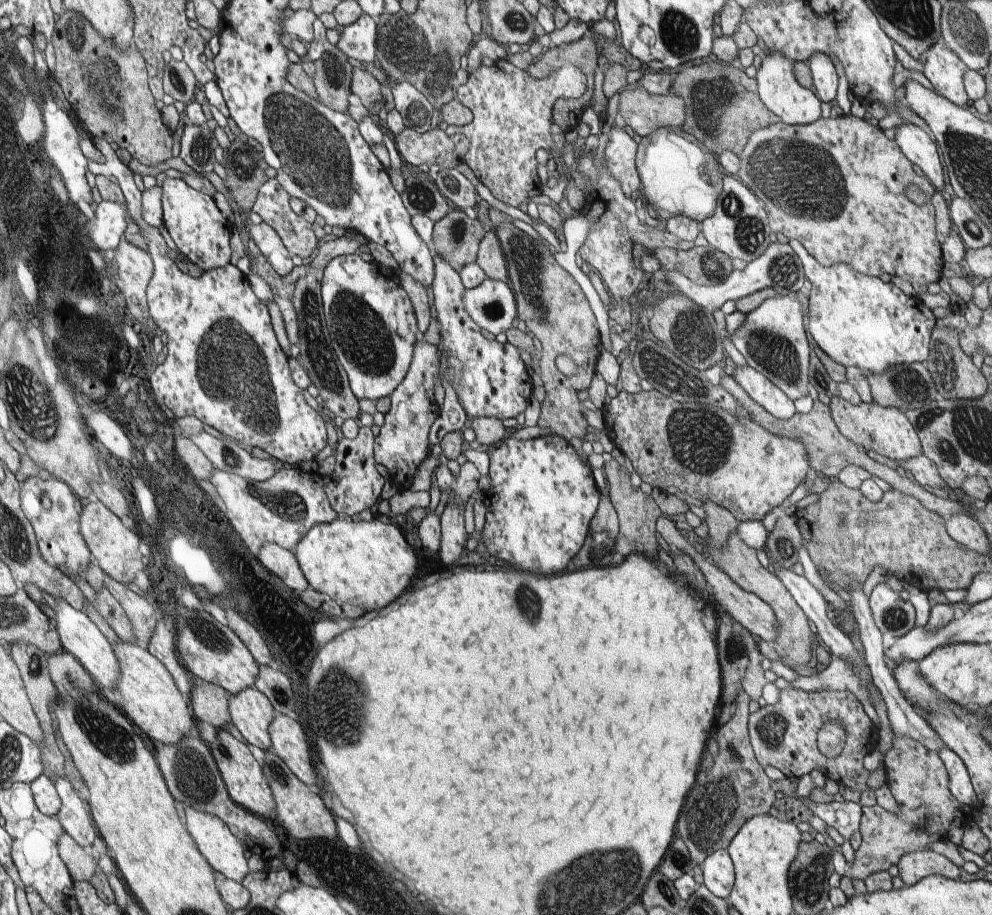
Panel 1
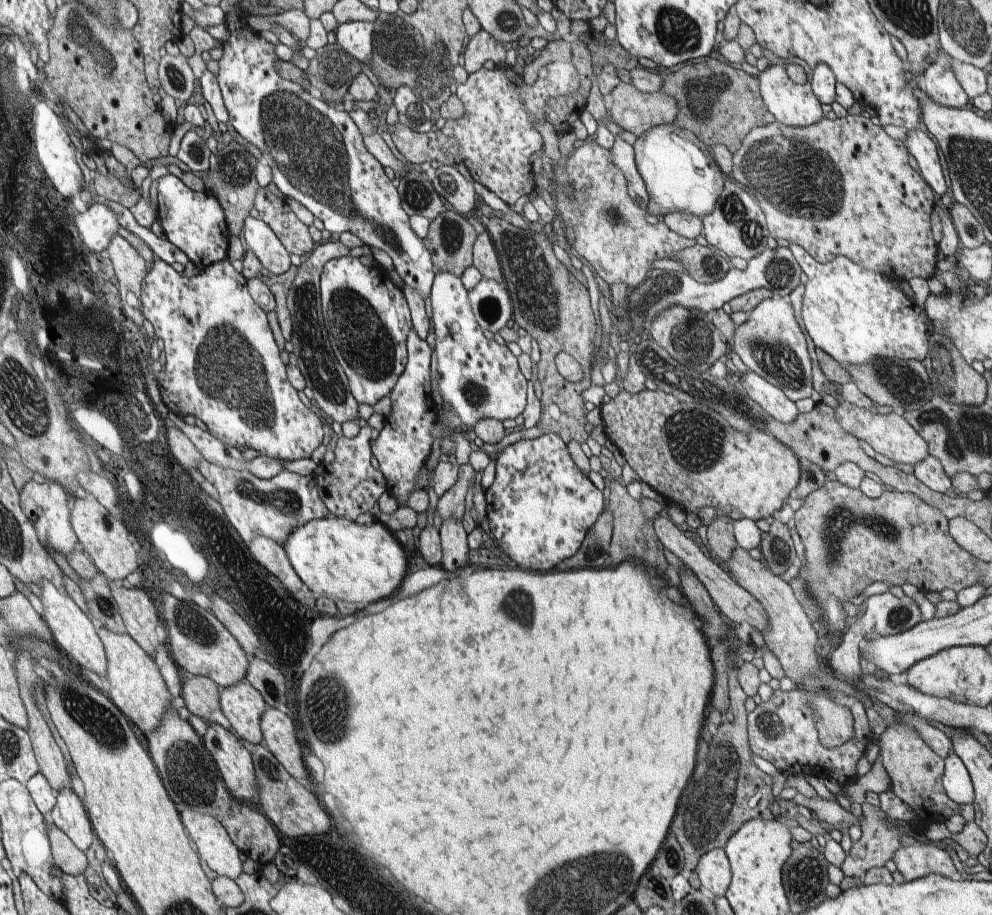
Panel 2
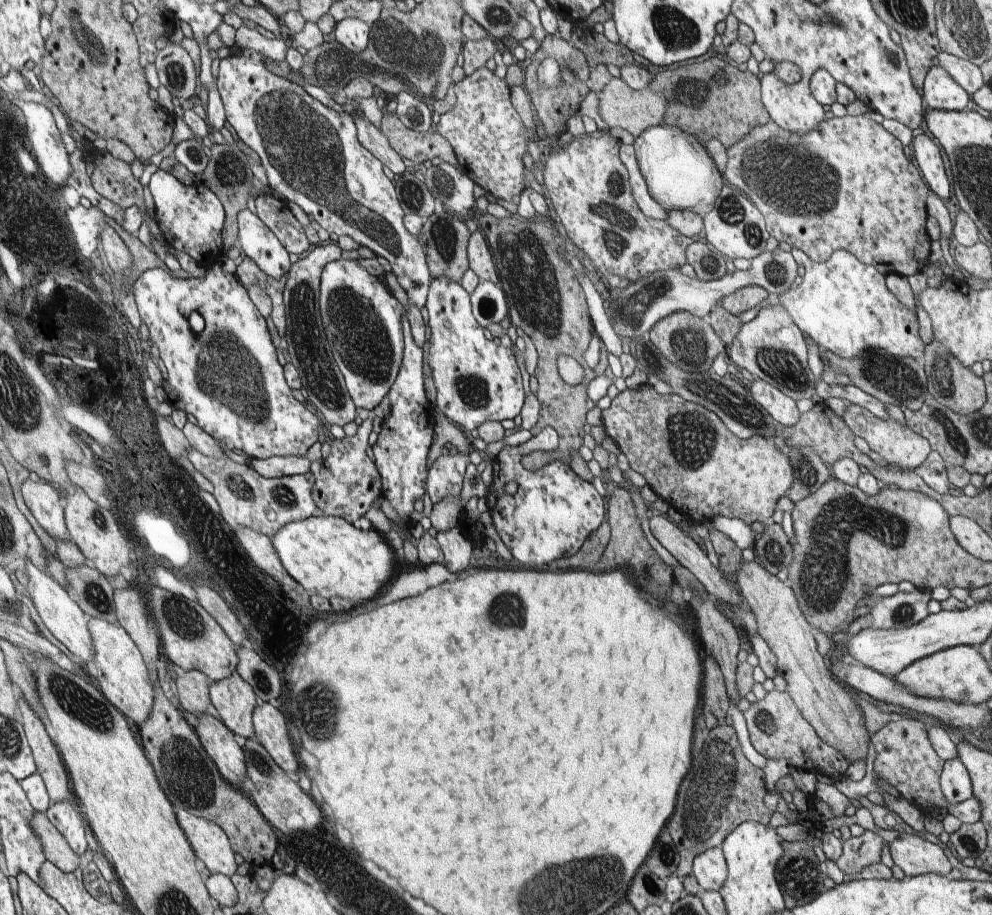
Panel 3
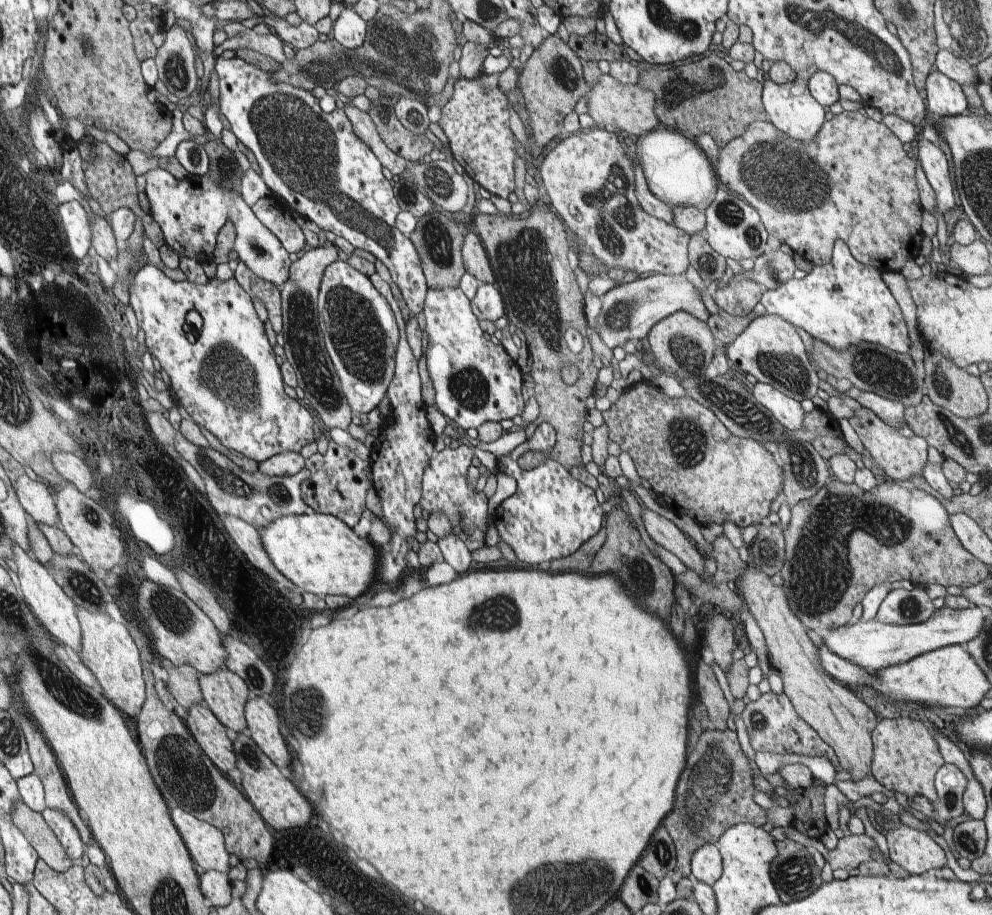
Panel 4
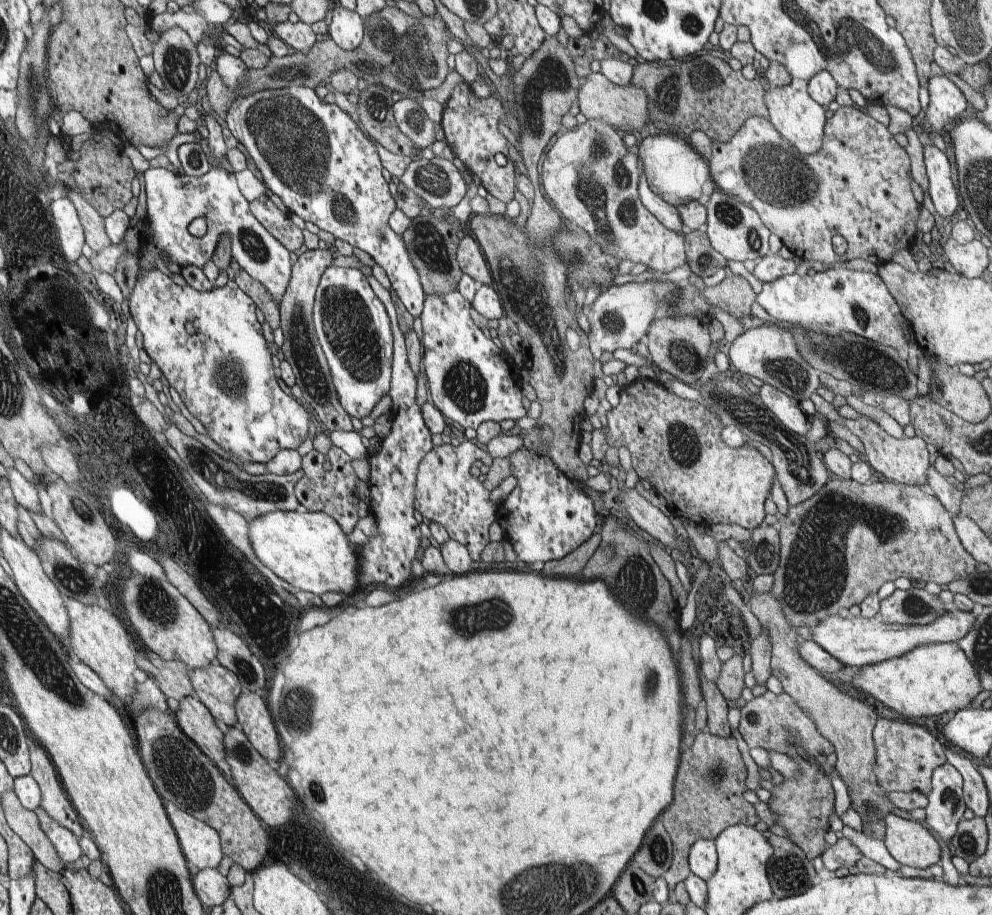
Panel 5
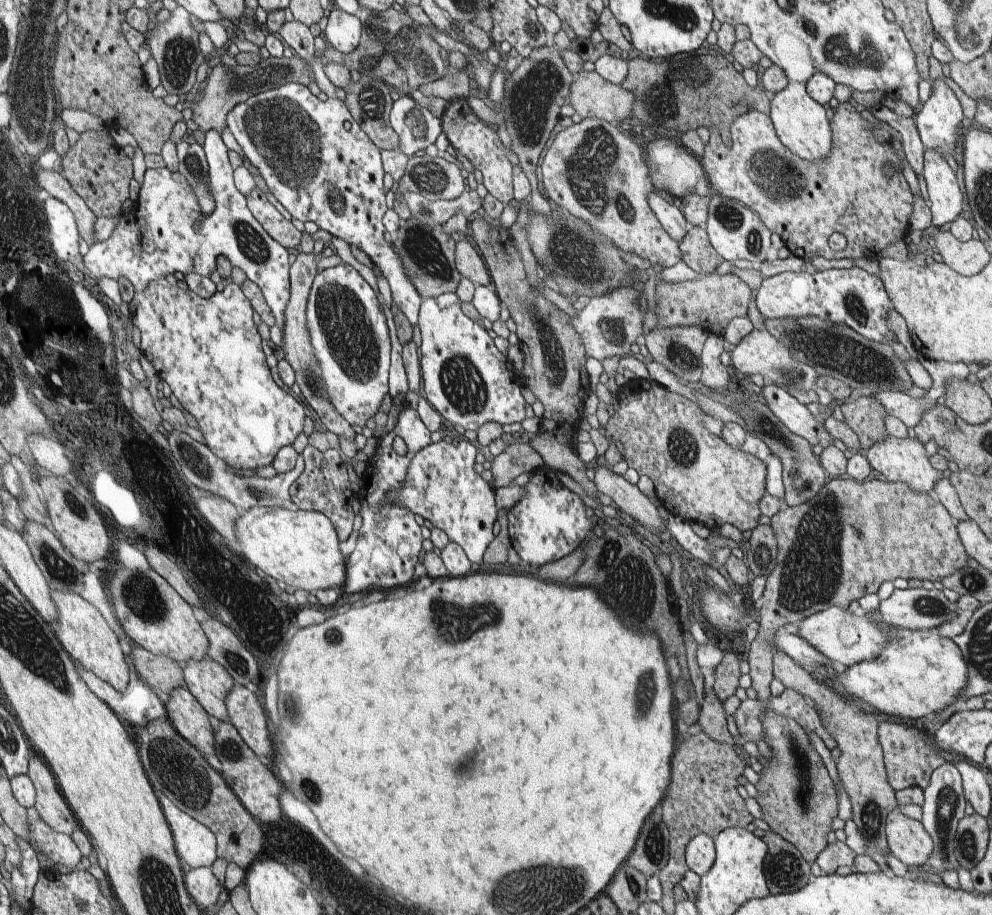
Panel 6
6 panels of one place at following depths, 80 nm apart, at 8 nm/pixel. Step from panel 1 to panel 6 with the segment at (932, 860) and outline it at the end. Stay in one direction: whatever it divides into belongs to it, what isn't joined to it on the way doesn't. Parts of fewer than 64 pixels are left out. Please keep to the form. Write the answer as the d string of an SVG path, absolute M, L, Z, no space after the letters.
M899 808L888 814L885 833L892 855L908 867L921 868L932 856L934 841L924 825L904 815Z

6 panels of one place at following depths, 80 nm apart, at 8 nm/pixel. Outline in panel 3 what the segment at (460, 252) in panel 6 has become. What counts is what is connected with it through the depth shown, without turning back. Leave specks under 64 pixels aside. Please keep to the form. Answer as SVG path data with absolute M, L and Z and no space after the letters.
M475 226L468 246L469 268L479 276L479 280L487 280L494 284L500 284L499 276L494 264L492 253L484 233Z

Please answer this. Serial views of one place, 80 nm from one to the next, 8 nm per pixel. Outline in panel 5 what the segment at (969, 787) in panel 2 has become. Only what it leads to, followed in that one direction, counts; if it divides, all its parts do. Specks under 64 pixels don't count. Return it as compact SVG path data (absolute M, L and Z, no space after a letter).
M946 762L934 770L931 783L933 787L928 795L925 820L947 844L954 836L966 808L963 778L959 770Z

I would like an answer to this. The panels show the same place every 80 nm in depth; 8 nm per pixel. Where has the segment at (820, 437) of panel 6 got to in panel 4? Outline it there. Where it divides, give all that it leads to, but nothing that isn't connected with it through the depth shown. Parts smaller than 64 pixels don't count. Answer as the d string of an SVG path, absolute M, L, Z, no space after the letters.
M760 381L754 386L750 386L750 391L754 398L763 404L783 427L788 430L801 428L805 412L799 401L782 394L780 390L770 384Z

